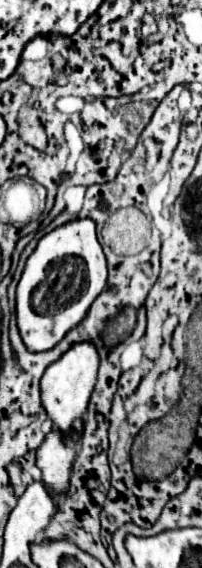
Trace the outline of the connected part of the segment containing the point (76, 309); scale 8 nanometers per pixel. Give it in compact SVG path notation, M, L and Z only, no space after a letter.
M90 218L72 220L46 234L30 254L16 290L16 320L20 338L30 352L52 350L88 314L96 296L106 288L106 258L96 238L96 224Z

